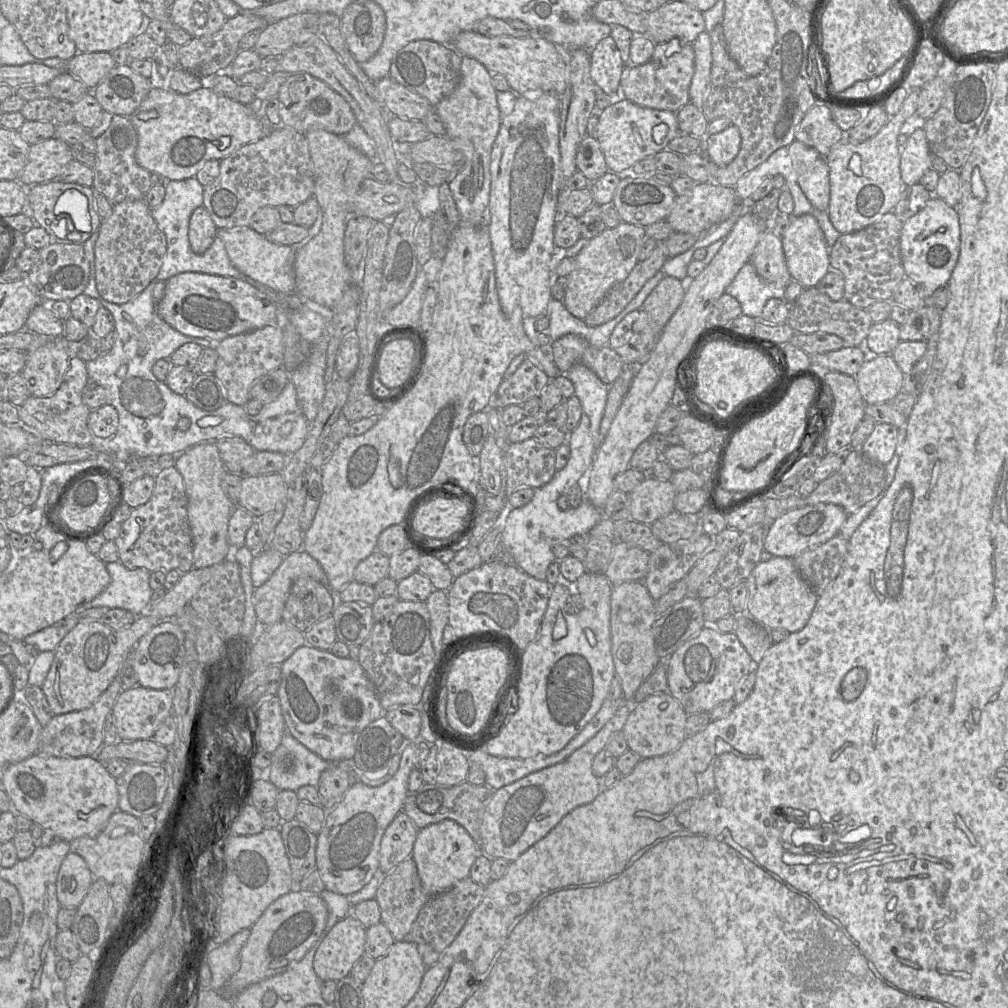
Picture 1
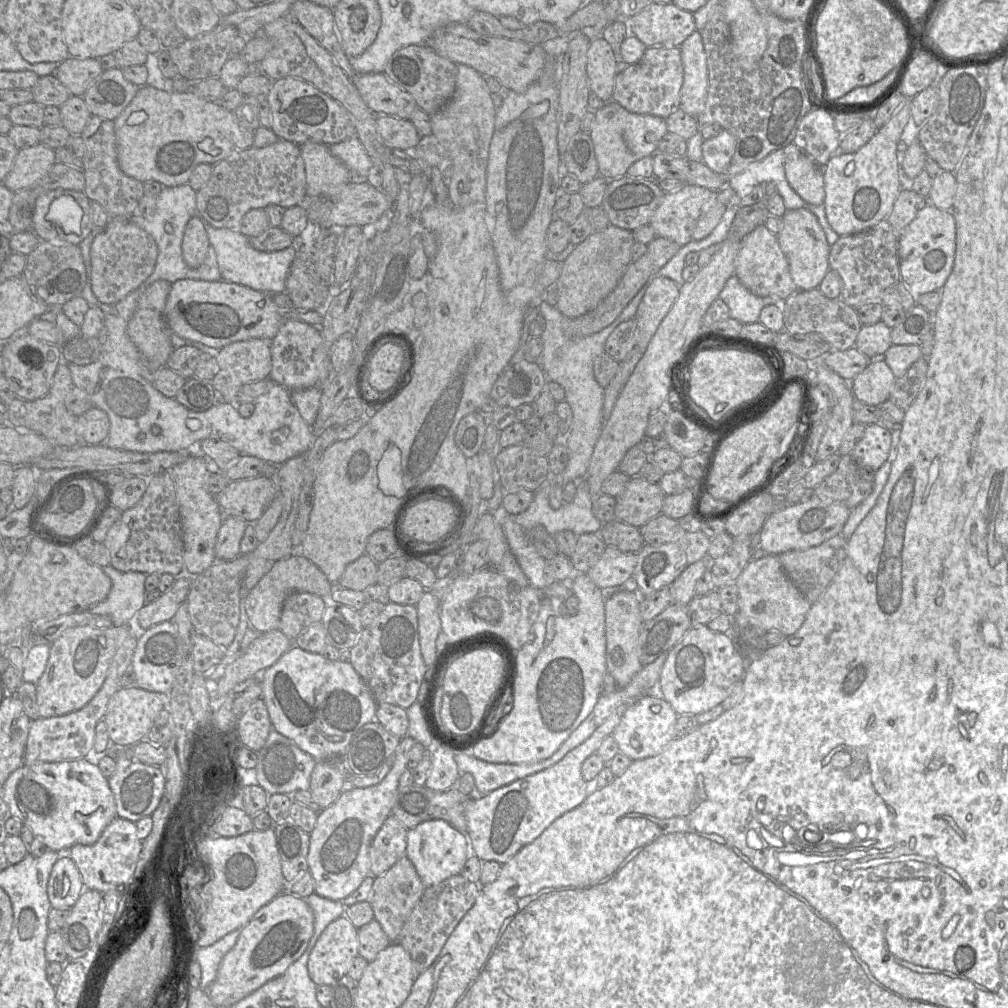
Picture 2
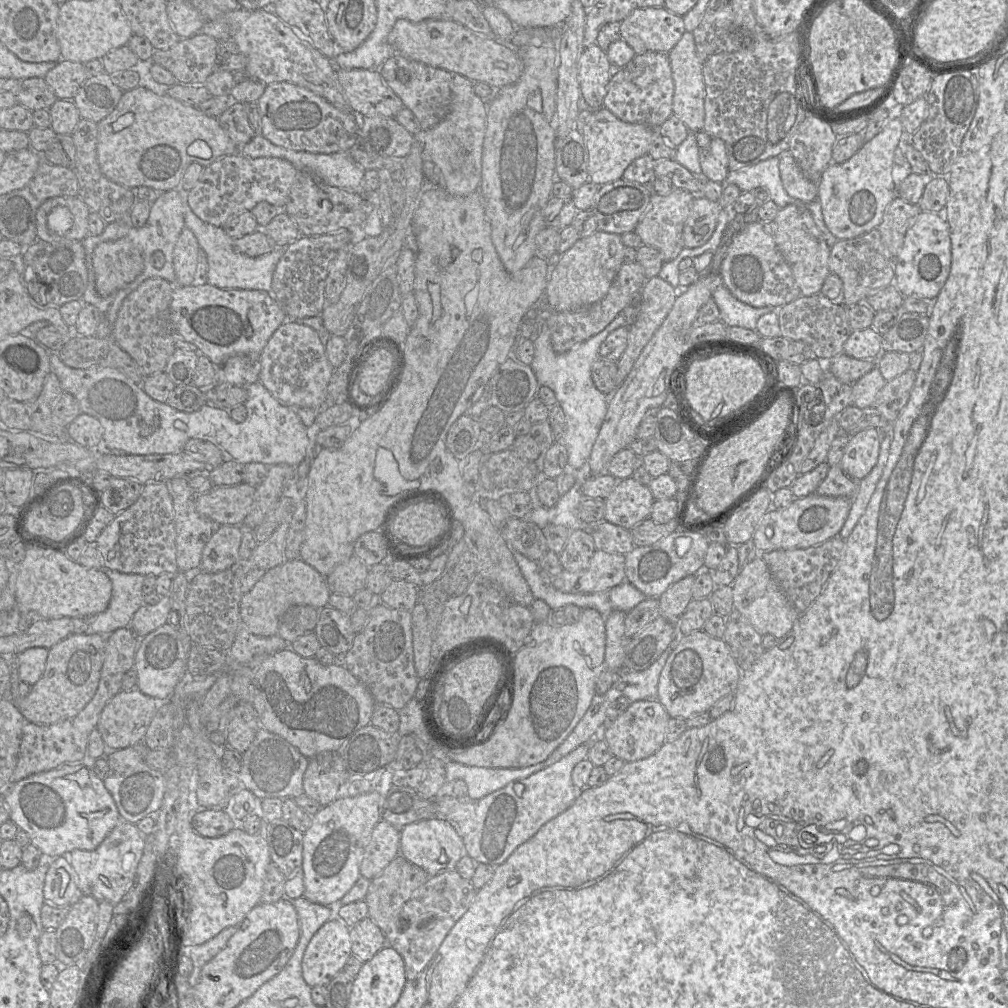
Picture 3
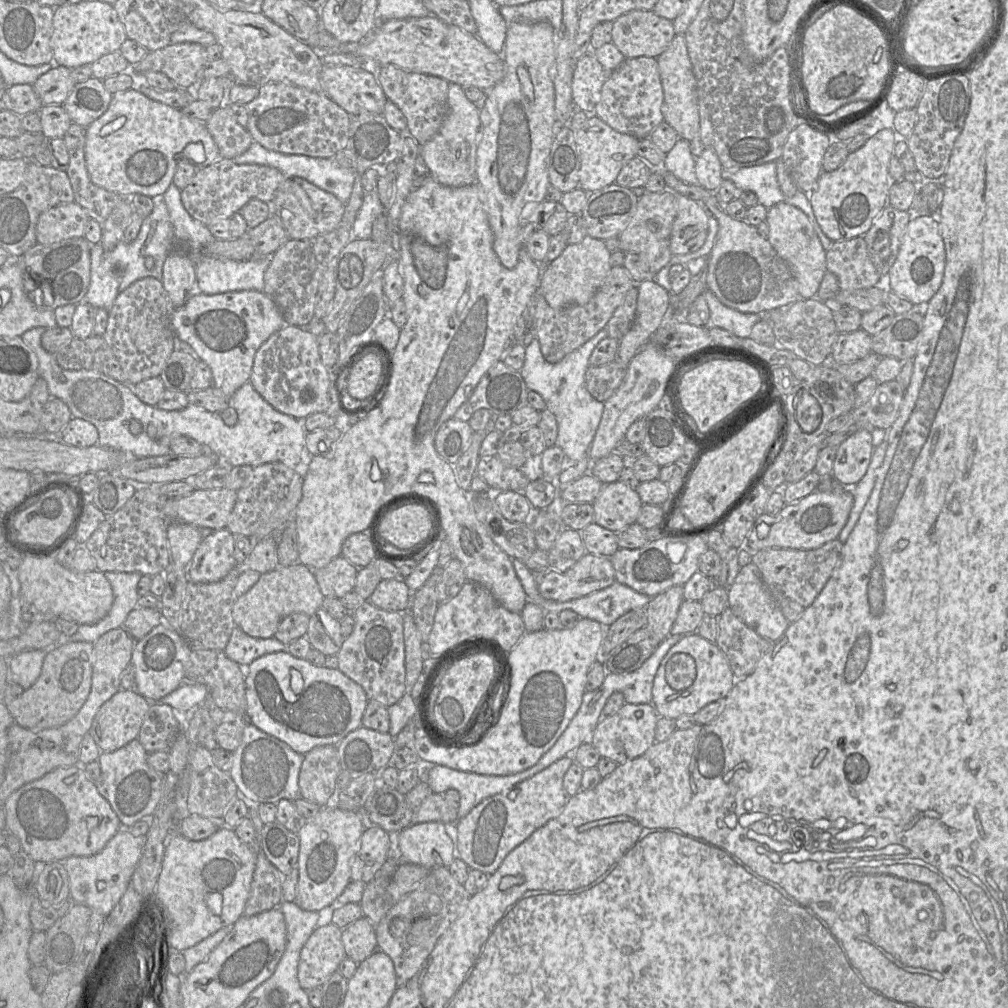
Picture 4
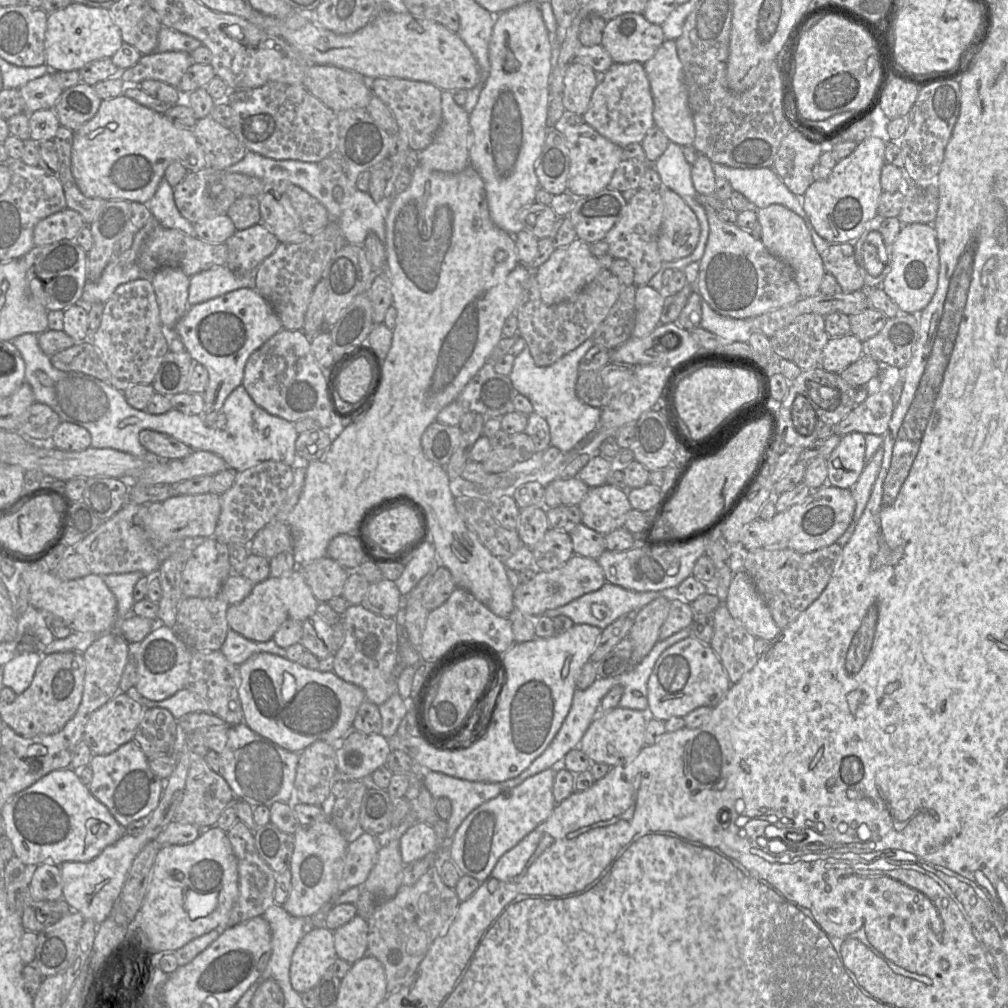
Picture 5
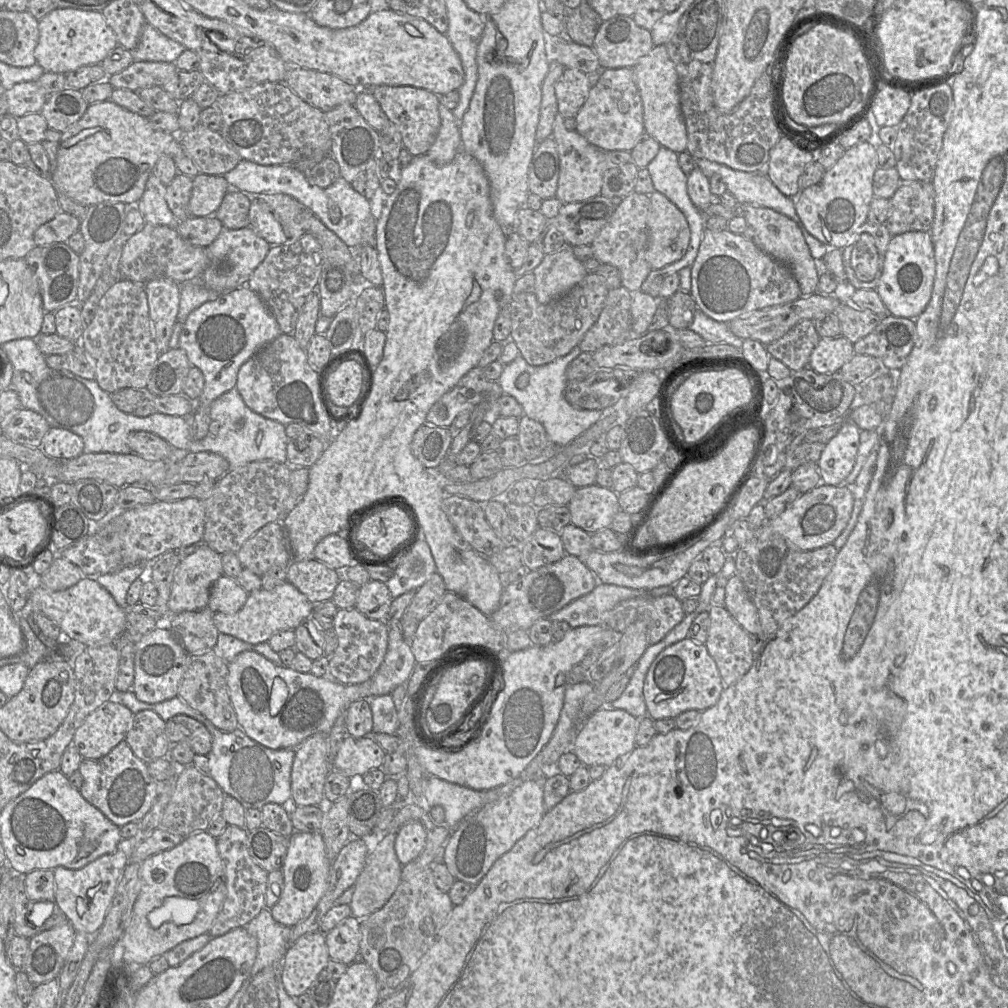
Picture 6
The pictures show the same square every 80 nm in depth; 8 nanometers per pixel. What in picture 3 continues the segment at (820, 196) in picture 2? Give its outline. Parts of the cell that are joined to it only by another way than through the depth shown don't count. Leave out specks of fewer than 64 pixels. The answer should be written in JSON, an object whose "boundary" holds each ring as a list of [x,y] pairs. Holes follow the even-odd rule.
{"boundary":[[[790,150],[778,155],[779,171],[783,187],[787,194],[801,202],[811,202],[817,199],[818,182],[809,180],[801,171]]]}

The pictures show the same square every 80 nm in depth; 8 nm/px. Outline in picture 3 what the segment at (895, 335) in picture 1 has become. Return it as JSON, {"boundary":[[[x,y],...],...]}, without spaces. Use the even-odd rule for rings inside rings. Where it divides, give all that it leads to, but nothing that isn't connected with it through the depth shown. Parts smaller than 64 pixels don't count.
{"boundary":[[[871,327],[853,331],[843,353],[856,359],[876,360],[882,353],[882,335]]]}

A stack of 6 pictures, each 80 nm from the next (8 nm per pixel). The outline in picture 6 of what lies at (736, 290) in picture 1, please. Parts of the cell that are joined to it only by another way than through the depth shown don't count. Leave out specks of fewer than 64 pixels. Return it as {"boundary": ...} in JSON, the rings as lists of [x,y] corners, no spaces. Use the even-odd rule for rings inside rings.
{"boundary":[[[699,308],[695,311],[689,329],[700,335],[709,343],[726,343],[741,348],[744,341],[730,331],[727,323],[713,320]]]}

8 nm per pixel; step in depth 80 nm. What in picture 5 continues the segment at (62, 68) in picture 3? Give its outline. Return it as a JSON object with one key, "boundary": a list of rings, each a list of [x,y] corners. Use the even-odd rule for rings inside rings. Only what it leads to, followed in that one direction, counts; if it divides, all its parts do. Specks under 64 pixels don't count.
{"boundary":[[[53,72],[29,81],[19,91],[25,101],[25,113],[53,108],[64,91]]]}

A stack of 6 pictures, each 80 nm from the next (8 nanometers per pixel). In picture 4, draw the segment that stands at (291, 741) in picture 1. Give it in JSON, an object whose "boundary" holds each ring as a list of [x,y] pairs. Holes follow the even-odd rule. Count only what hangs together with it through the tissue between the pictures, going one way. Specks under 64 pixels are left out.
{"boundary":[[[247,722],[241,744],[233,752],[229,774],[241,795],[252,801],[261,804],[277,804],[281,799],[295,801],[301,798],[298,778],[303,760],[304,755],[295,752],[285,742]]]}

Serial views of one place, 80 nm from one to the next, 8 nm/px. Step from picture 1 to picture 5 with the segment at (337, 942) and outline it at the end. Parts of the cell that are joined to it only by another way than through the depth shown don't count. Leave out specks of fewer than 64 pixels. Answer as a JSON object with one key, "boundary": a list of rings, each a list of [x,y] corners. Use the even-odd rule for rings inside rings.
{"boundary":[[[309,927],[296,946],[290,965],[290,981],[298,993],[313,989],[338,958],[334,931]]]}

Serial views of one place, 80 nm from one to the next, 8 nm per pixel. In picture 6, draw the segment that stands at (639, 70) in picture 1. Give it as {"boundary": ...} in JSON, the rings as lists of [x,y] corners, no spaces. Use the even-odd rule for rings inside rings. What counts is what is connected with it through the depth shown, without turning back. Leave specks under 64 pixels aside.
{"boundary":[[[632,67],[602,69],[599,81],[590,89],[587,100],[577,115],[576,131],[590,144],[605,150],[631,151],[638,138],[645,132],[643,105]]]}

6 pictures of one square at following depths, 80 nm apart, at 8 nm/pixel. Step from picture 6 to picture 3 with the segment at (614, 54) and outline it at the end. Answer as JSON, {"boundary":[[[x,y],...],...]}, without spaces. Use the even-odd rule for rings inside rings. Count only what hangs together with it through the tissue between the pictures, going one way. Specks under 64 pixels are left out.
{"boundary":[[[663,6],[636,9],[620,22],[621,39],[625,40],[636,54],[648,51],[668,53],[678,43],[685,31],[683,17]]]}

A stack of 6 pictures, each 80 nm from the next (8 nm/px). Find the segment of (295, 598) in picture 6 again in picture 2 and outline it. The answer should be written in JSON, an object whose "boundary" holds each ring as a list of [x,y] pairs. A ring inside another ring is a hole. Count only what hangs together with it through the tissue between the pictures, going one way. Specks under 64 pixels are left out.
{"boundary":[[[295,551],[292,555],[275,562],[271,570],[248,592],[245,608],[250,626],[258,633],[279,628],[284,601],[292,592],[309,592],[329,600],[333,589],[334,585],[319,567],[300,552]]]}

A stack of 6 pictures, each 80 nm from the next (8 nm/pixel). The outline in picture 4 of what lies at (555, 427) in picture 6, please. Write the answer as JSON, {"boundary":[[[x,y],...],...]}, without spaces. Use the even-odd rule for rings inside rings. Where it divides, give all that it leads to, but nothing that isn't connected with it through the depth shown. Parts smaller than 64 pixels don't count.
{"boundary":[[[604,328],[557,363],[549,363],[544,359],[537,339],[526,347],[525,362],[520,372],[530,391],[540,394],[546,403],[546,408],[555,415],[558,423],[555,445],[563,450],[567,463],[578,462],[589,455],[603,415],[604,403],[593,398],[588,392],[585,374],[590,367],[589,358],[594,348],[607,337],[608,333]]]}

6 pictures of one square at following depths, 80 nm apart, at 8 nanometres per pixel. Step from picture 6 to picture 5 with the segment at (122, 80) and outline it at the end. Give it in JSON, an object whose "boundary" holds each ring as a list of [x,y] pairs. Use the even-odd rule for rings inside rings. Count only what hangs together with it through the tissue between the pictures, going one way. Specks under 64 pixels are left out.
{"boundary":[[[186,51],[152,52],[142,55],[132,67],[120,71],[126,83],[141,83],[145,80],[160,80],[177,87],[193,59]]]}

